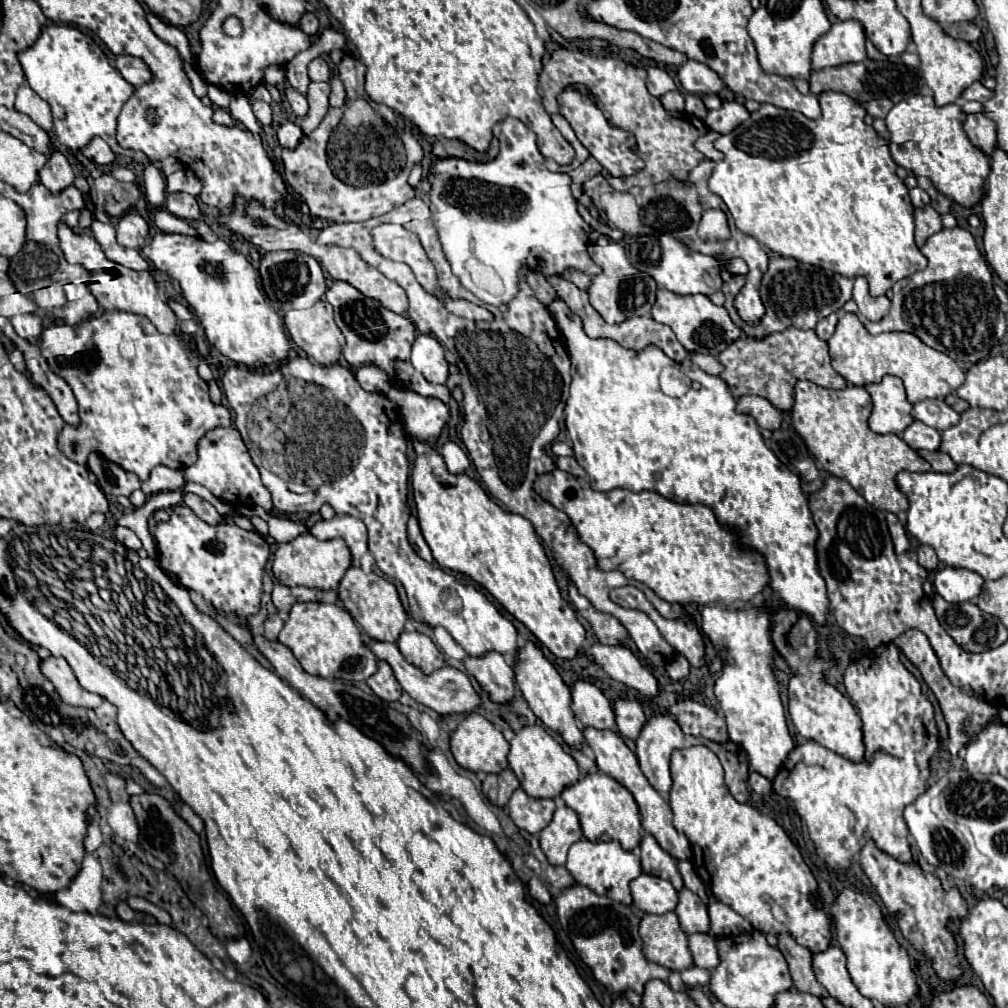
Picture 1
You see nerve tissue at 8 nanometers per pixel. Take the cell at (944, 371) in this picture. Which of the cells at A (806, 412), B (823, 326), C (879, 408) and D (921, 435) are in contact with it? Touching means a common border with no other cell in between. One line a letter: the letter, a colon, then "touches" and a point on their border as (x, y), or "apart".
A: touches (855, 384)
B: touches (834, 328)
C: touches (901, 382)
D: apart

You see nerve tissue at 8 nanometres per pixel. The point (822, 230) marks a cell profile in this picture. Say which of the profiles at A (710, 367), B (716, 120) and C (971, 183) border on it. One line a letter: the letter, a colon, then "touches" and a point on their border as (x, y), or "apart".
A: apart
B: touches (737, 126)
C: touches (890, 154)

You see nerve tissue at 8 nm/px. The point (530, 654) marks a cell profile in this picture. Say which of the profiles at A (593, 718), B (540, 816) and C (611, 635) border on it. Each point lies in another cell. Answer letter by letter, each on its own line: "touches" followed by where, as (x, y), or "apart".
A: touches (570, 704)
B: apart
C: apart

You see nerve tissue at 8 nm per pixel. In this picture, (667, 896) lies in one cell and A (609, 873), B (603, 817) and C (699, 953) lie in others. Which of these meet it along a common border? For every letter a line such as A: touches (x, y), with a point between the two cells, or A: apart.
A: touches (629, 887)
B: apart
C: apart

